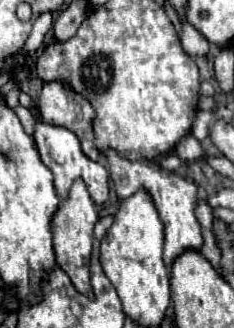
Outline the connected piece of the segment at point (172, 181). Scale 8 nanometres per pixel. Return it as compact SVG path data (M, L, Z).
M107 149L105 157L109 161L109 169L111 169L111 177L115 183L117 200L108 208L99 211L99 216L113 215L117 212L121 205L121 201L125 197L129 197L131 193L135 193L137 189L147 189L153 197L153 203L159 211L159 217L165 225L165 249L163 249L163 259L167 265L173 263L173 259L187 251L187 249L201 249L203 245L203 235L201 235L201 225L195 217L195 209L199 205L199 195L197 195L197 185L193 179L177 175L173 171L163 169L159 163L149 161L149 159L139 159L139 161L129 161L125 157L121 157L115 149Z

